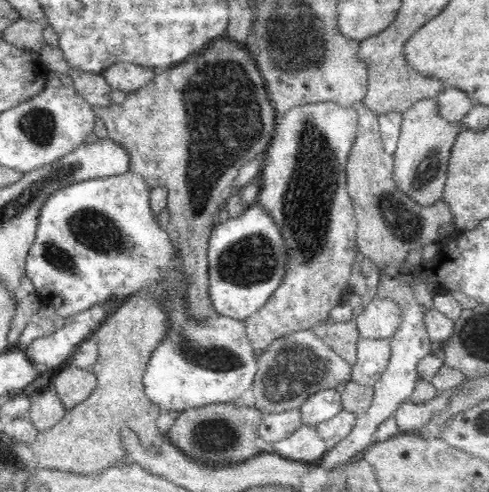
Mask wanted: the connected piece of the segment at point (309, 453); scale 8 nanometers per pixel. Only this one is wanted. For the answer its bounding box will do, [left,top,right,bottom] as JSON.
[272,424,329,463]

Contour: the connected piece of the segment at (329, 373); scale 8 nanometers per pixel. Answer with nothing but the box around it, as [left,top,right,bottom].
[251,329,351,412]

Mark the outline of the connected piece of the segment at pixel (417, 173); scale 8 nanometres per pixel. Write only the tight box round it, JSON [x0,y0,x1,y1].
[392,98,463,206]

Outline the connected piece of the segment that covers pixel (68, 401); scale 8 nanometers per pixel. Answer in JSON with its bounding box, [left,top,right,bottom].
[52,365,97,411]

